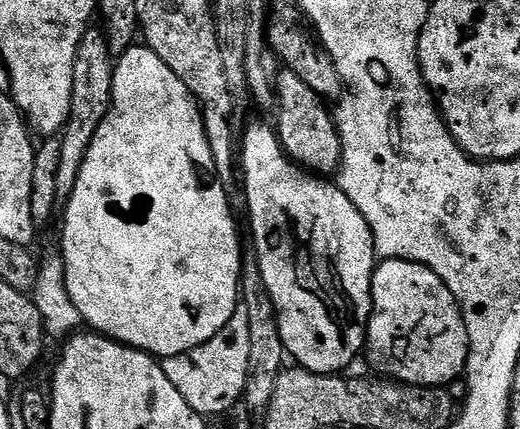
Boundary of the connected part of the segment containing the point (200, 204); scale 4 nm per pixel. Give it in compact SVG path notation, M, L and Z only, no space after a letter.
M135 46L127 50L123 56L117 57L110 109L92 138L92 146L88 146L88 154L80 166L76 186L70 199L64 204L66 221L62 224L60 251L67 292L79 311L81 323L99 336L106 336L130 348L139 348L141 352L149 352L155 358L184 354L184 350L192 350L208 342L208 338L212 338L220 330L224 330L224 326L240 308L242 269L242 262L238 258L238 232L234 229L234 216L230 213L230 200L226 194L228 188L218 178L212 150L209 149L208 138L205 137L204 122L188 87L184 86L184 82L150 48Z

